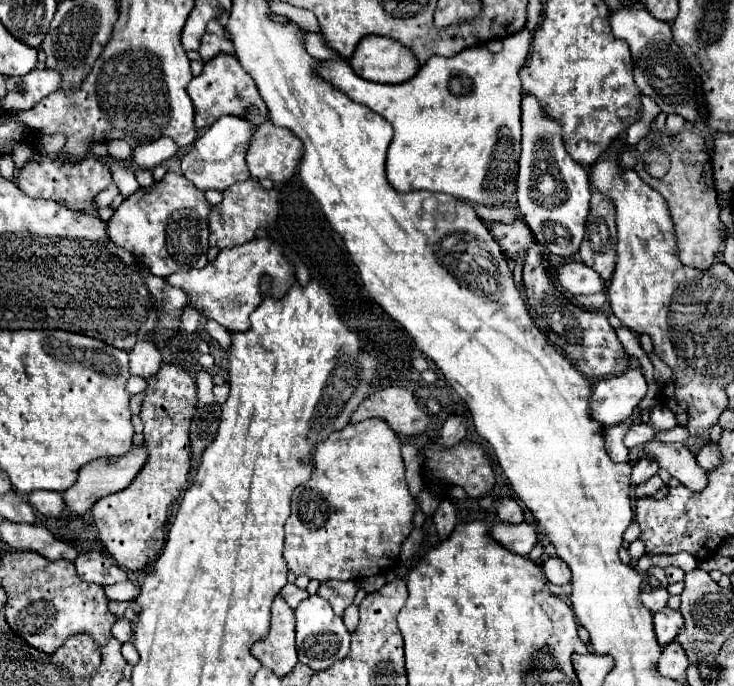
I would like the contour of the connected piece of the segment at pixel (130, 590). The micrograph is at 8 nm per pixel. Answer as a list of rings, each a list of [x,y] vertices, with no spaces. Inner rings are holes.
[[[121,582],[121,584],[113,584],[113,586],[103,586],[105,594],[109,600],[121,600],[121,602],[131,602],[133,598],[139,596],[139,586],[131,584],[131,582]]]

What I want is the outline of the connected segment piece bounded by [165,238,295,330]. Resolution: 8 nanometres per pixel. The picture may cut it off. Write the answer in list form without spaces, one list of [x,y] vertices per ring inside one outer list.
[[[255,238],[249,244],[221,250],[219,256],[209,262],[205,268],[199,270],[181,270],[169,274],[165,282],[169,286],[179,286],[189,300],[189,306],[195,308],[201,316],[217,320],[227,330],[247,330],[249,328],[249,314],[261,302],[261,288],[259,278],[267,274],[273,278],[273,294],[281,296],[289,290],[293,280],[293,266],[283,256],[281,246],[271,238]]]

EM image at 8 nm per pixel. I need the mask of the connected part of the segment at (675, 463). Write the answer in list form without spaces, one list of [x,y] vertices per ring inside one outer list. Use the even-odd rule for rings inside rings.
[[[651,440],[643,446],[645,456],[653,458],[659,468],[665,468],[673,478],[685,484],[689,490],[699,492],[707,486],[705,470],[697,466],[695,456],[687,450],[685,444],[669,444],[661,440]]]

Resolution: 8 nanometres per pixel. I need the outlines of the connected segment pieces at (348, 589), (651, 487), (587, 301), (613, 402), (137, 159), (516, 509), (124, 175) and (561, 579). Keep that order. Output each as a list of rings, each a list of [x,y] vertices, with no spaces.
[[[331,580],[331,582],[323,582],[317,590],[317,594],[321,598],[325,598],[335,614],[343,616],[345,608],[349,604],[353,604],[353,598],[355,598],[355,592],[357,592],[357,582],[355,580]]]
[[[655,474],[653,478],[649,478],[647,482],[643,482],[643,484],[639,484],[635,490],[633,490],[633,496],[635,498],[643,498],[643,496],[653,496],[659,488],[663,486],[663,482],[661,482],[661,478]]]
[[[599,292],[599,294],[593,294],[593,296],[577,296],[577,302],[583,304],[585,308],[589,308],[589,310],[599,310],[607,302],[607,294]]]
[[[639,368],[611,378],[603,378],[595,384],[591,394],[591,414],[603,426],[615,426],[627,420],[641,398],[647,394],[647,382]]]
[[[163,136],[155,142],[144,143],[143,146],[137,146],[131,156],[133,161],[139,168],[155,168],[159,164],[163,164],[165,160],[173,158],[177,152],[177,146],[171,138]]]
[[[499,498],[495,508],[497,508],[497,516],[503,522],[509,522],[509,524],[523,522],[523,508],[517,504],[515,498]]]
[[[113,162],[111,164],[111,174],[113,174],[113,182],[117,184],[117,188],[119,188],[119,192],[121,192],[123,198],[131,196],[139,188],[139,184],[135,180],[135,172],[131,168]]]
[[[545,558],[543,572],[551,584],[567,584],[571,580],[571,570],[561,558]]]

